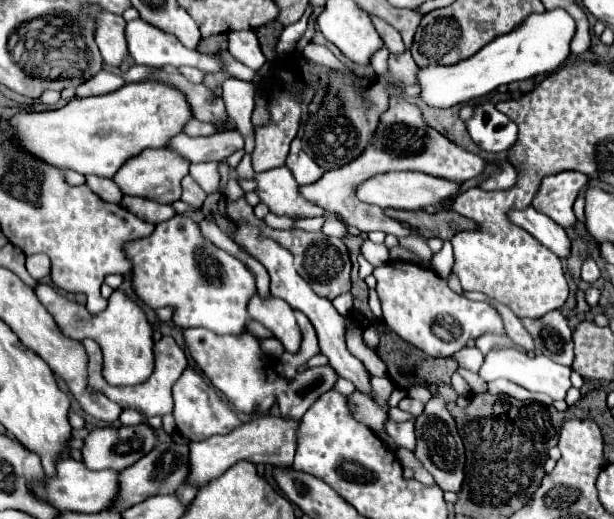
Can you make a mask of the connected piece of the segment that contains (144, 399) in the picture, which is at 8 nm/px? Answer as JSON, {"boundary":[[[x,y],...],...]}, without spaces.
{"boundary":[[[163,336],[159,342],[155,342],[155,370],[153,370],[153,374],[145,382],[141,382],[137,386],[111,386],[111,384],[107,384],[103,380],[103,376],[101,376],[103,354],[101,354],[99,344],[95,340],[89,340],[89,338],[83,340],[83,344],[85,344],[87,354],[89,354],[89,388],[91,390],[105,394],[109,400],[117,402],[121,408],[133,408],[133,410],[137,410],[145,418],[163,416],[163,414],[169,414],[173,410],[171,388],[179,380],[179,376],[183,374],[183,370],[187,368],[187,356],[185,356],[183,348],[171,336]]]}

